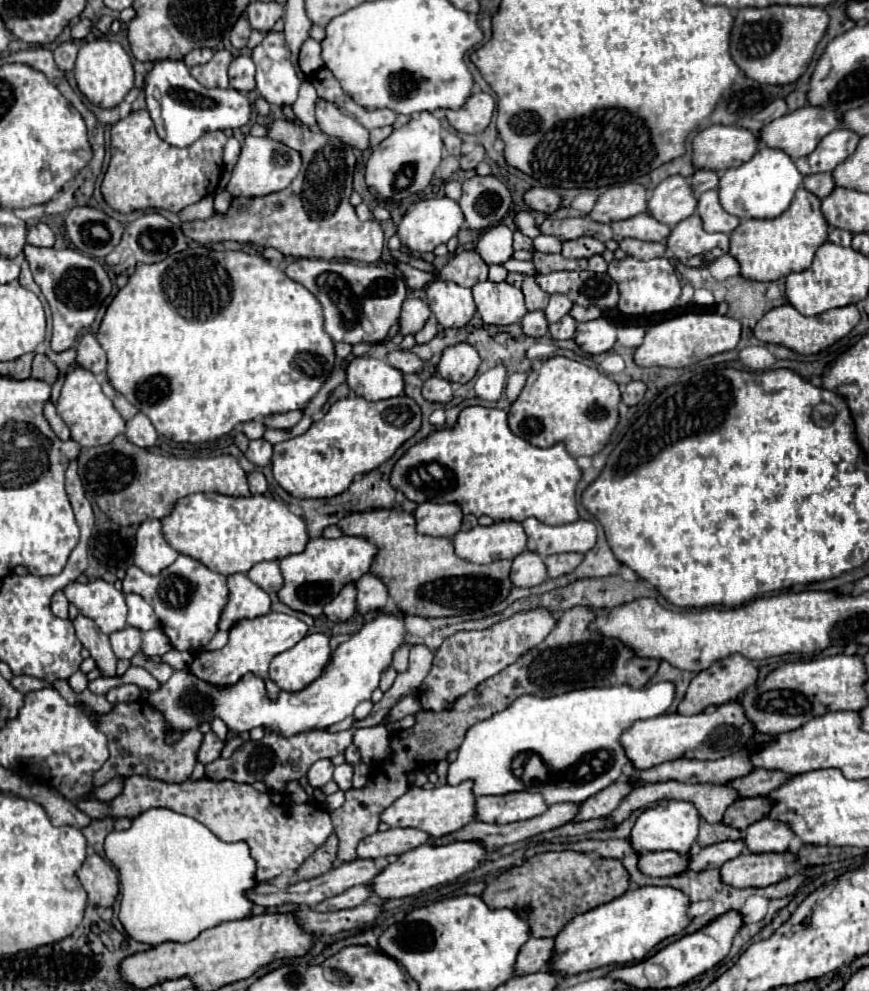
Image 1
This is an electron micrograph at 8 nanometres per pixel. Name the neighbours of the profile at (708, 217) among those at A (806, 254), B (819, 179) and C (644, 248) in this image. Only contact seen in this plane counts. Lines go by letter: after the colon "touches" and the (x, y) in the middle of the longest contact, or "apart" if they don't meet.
A: touches (735, 228)
B: apart
C: apart

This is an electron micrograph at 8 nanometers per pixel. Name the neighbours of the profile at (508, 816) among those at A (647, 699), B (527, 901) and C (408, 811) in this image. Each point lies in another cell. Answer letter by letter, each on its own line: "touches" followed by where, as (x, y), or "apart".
A: touches (518, 791)
B: apart
C: touches (474, 807)

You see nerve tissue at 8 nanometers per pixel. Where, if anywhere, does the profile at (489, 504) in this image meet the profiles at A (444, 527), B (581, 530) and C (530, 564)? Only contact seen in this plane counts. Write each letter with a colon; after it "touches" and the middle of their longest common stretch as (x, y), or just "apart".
A: touches (441, 503)
B: touches (549, 524)
C: apart

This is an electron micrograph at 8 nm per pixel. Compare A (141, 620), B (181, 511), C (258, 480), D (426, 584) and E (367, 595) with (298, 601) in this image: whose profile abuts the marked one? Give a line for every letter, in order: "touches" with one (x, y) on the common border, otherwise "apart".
A: apart
B: touches (296, 552)
C: apart
D: touches (369, 542)
E: touches (360, 576)

